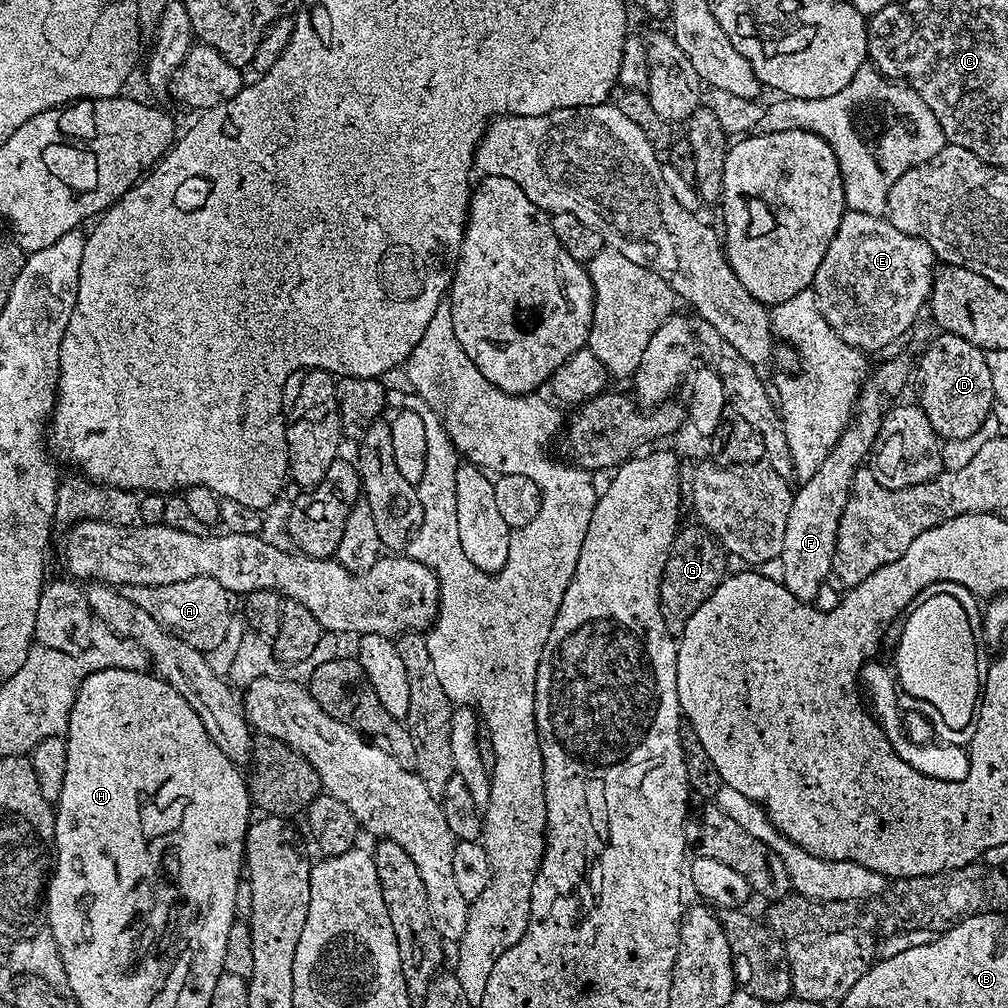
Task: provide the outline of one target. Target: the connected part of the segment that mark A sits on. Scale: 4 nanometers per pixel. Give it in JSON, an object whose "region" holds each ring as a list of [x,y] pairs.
{"region":[[[199,576],[166,586],[127,586],[123,593],[125,598],[134,602],[134,606],[142,606],[142,610],[146,610],[154,622],[205,654],[211,654],[224,641],[228,627],[234,623],[233,597],[222,586],[218,586],[214,578]]]}

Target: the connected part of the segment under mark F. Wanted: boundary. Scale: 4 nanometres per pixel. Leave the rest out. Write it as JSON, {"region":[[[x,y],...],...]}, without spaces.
{"region":[[[888,360],[877,372],[875,369],[860,393],[858,411],[853,415],[852,423],[840,435],[826,462],[822,462],[822,466],[814,470],[814,478],[803,481],[800,488],[795,489],[790,514],[786,518],[786,538],[782,538],[782,554],[778,557],[778,564],[781,564],[779,575],[786,590],[790,590],[790,594],[794,594],[799,600],[815,601],[815,596],[823,590],[828,576],[830,580],[833,575],[832,563],[838,526],[842,510],[846,510],[856,472],[865,467],[875,449],[880,422],[890,404],[888,399],[898,395],[907,380],[909,383],[910,364],[908,368],[904,360]]]}

